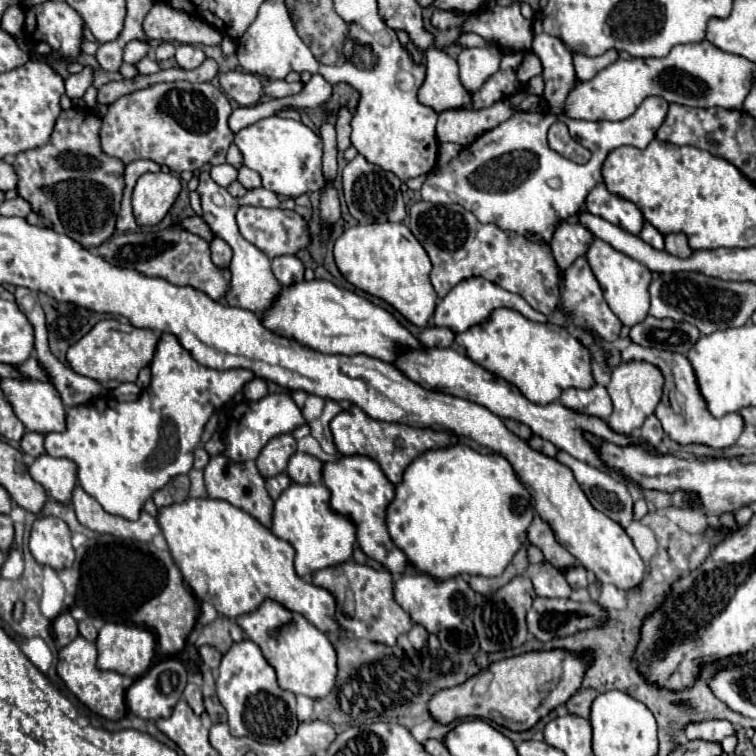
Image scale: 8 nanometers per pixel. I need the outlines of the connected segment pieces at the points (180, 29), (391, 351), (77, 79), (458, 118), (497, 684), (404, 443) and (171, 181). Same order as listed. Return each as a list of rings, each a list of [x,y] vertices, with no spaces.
[[[163,2],[153,4],[153,8],[143,20],[143,32],[151,40],[177,40],[181,44],[217,46],[223,40],[223,34],[217,28],[211,28],[211,24],[199,20],[197,16],[175,12],[175,8]]]
[[[327,280],[295,282],[283,286],[271,306],[261,314],[261,324],[279,336],[287,336],[305,348],[325,354],[365,354],[383,362],[395,360],[395,344],[419,348],[419,340],[403,328],[387,310],[357,296],[351,290],[337,288]]]
[[[85,66],[79,74],[73,74],[65,80],[65,90],[67,90],[67,96],[73,100],[73,98],[81,98],[85,94],[85,90],[93,84],[93,68],[91,66]]]
[[[499,100],[491,108],[483,108],[483,110],[473,110],[473,108],[447,110],[439,114],[435,134],[439,142],[455,142],[465,148],[471,142],[475,142],[483,132],[511,118],[511,114],[513,110],[509,100]]]
[[[533,650],[519,656],[511,656],[499,662],[489,664],[489,672],[493,672],[493,680],[485,694],[473,694],[477,676],[471,676],[467,682],[437,692],[429,702],[429,712],[441,724],[449,724],[457,718],[483,718],[491,720],[499,726],[509,730],[521,732],[529,730],[539,722],[539,718],[547,716],[555,706],[565,704],[573,692],[581,688],[581,680],[589,666],[593,664],[593,654],[585,652],[571,652],[571,650]]]
[[[351,406],[349,410],[335,416],[335,420],[331,420],[331,432],[333,432],[333,440],[335,440],[339,454],[343,454],[343,456],[363,454],[363,456],[373,458],[375,462],[379,462],[381,470],[385,472],[385,476],[389,478],[391,484],[399,484],[405,468],[423,452],[427,452],[431,448],[451,446],[451,436],[445,432],[371,420],[359,406]]]
[[[147,172],[133,188],[133,214],[139,226],[155,226],[179,196],[181,182],[171,172]]]

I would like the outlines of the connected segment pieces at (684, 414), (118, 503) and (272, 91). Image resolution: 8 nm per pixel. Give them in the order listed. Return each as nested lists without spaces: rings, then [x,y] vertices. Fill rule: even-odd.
[[[631,344],[621,352],[623,362],[641,360],[657,366],[663,372],[665,386],[663,386],[663,398],[655,410],[655,416],[659,418],[665,434],[679,442],[679,444],[707,444],[711,448],[729,448],[735,444],[739,434],[743,432],[743,418],[739,414],[725,414],[723,418],[713,418],[707,412],[703,396],[699,396],[699,388],[695,384],[695,372],[689,364],[689,360],[675,352],[665,352],[657,348],[643,348],[639,344]]]
[[[163,334],[157,344],[155,358],[151,362],[153,386],[143,390],[143,396],[135,402],[117,402],[111,396],[103,396],[87,404],[69,408],[65,430],[45,434],[45,452],[51,456],[73,460],[77,466],[77,482],[103,506],[105,512],[135,520],[145,500],[151,498],[155,490],[163,488],[175,474],[187,474],[193,468],[193,452],[201,442],[201,434],[207,420],[217,408],[229,402],[253,378],[255,374],[251,370],[213,370],[201,366],[179,344],[177,336]]]
[[[269,80],[263,86],[263,94],[269,96],[269,98],[285,98],[285,96],[291,96],[291,94],[301,92],[301,88],[303,88],[303,82],[289,84],[285,80]]]

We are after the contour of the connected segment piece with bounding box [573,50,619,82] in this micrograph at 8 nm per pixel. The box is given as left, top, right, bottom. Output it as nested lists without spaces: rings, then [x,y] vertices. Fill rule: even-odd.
[[[609,50],[603,56],[583,56],[583,54],[573,54],[573,64],[575,64],[575,72],[577,72],[577,80],[579,82],[587,82],[591,80],[597,72],[601,72],[603,68],[607,68],[609,64],[613,64],[619,58],[617,50]]]

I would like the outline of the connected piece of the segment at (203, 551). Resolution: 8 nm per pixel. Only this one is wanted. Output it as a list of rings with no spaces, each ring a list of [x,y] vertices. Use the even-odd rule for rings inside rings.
[[[187,498],[181,504],[169,504],[165,508],[159,508],[157,524],[167,540],[173,562],[181,570],[185,582],[191,586],[191,590],[201,602],[213,604],[219,614],[227,618],[237,618],[241,614],[253,612],[265,598],[273,598],[285,608],[305,616],[321,632],[341,632],[335,624],[335,600],[331,600],[331,594],[325,588],[313,586],[311,582],[305,582],[297,576],[293,568],[293,546],[273,536],[269,528],[259,524],[253,516],[247,516],[247,512],[243,512],[241,508],[235,508],[225,500]]]

